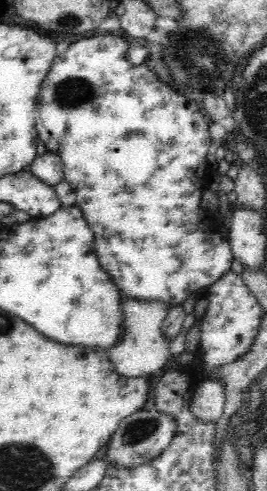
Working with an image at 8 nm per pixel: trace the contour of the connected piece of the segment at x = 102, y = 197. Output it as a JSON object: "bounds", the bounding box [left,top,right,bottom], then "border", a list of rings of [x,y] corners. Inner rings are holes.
{"bounds":[36,32,234,306],"border":[[[98,32],[98,33],[96,33],[96,34],[93,34],[93,36],[92,36],[92,37],[87,37],[87,38],[85,38],[85,37],[83,37],[83,38],[78,38],[78,41],[77,41],[77,42],[74,42],[74,43],[71,43],[71,44],[70,44],[70,45],[69,45],[69,46],[68,46],[68,48],[67,48],[67,50],[66,50],[66,51],[65,51],[65,52],[63,52],[63,54],[59,54],[59,56],[58,56],[58,55],[57,55],[57,56],[56,56],[56,57],[55,57],[55,58],[54,58],[54,59],[53,59],[53,62],[52,62],[52,63],[51,63],[51,66],[50,66],[50,69],[49,69],[49,72],[47,72],[47,74],[46,74],[46,77],[45,77],[45,80],[43,80],[43,82],[41,82],[41,100],[38,100],[38,116],[39,116],[39,120],[37,120],[37,122],[36,122],[36,129],[37,129],[37,132],[38,132],[38,133],[39,133],[39,138],[40,138],[40,140],[42,140],[42,141],[43,141],[43,142],[45,142],[45,145],[46,145],[46,146],[47,146],[47,150],[48,150],[48,151],[47,151],[47,152],[53,152],[53,153],[55,153],[55,154],[57,154],[57,155],[58,155],[58,157],[59,157],[59,158],[60,158],[60,159],[61,159],[61,162],[62,162],[62,163],[63,163],[63,168],[64,168],[64,179],[65,179],[65,180],[66,180],[66,181],[67,181],[67,182],[69,182],[69,183],[70,183],[70,184],[71,184],[71,185],[72,185],[72,186],[73,186],[73,188],[74,188],[74,191],[75,191],[75,194],[76,194],[76,205],[77,205],[77,206],[78,206],[78,207],[79,207],[79,208],[80,208],[80,209],[81,209],[81,211],[83,211],[83,216],[84,216],[84,218],[85,218],[85,219],[87,219],[87,224],[88,224],[88,225],[89,225],[89,227],[91,227],[91,230],[92,230],[92,231],[93,231],[93,234],[94,234],[94,235],[95,235],[95,254],[96,254],[96,255],[97,255],[97,257],[99,257],[99,263],[101,263],[101,268],[103,268],[103,270],[105,270],[105,271],[107,271],[107,274],[108,274],[108,275],[109,275],[109,276],[111,276],[111,280],[112,280],[112,282],[113,282],[113,283],[115,283],[115,286],[116,286],[116,287],[117,287],[117,288],[118,288],[118,289],[119,289],[119,292],[120,292],[120,293],[123,293],[123,296],[124,296],[124,298],[133,298],[133,299],[139,299],[139,300],[156,300],[156,302],[163,302],[163,303],[167,303],[167,306],[171,306],[171,305],[172,305],[172,304],[177,304],[177,303],[182,303],[182,302],[183,302],[183,301],[184,301],[184,300],[185,300],[185,298],[187,298],[187,297],[188,297],[188,296],[189,296],[189,295],[191,295],[191,294],[196,294],[196,295],[197,295],[197,296],[198,296],[198,295],[199,295],[199,294],[201,294],[201,293],[204,293],[204,291],[205,291],[205,288],[207,288],[207,287],[209,287],[209,286],[210,286],[210,284],[211,284],[211,283],[213,283],[213,282],[217,282],[217,280],[219,280],[219,278],[221,278],[221,276],[223,276],[223,274],[225,274],[225,272],[227,272],[227,271],[229,271],[229,270],[231,270],[231,268],[230,268],[230,264],[231,264],[231,263],[232,263],[232,260],[233,260],[233,258],[234,258],[234,256],[233,256],[233,255],[232,255],[232,250],[231,250],[231,249],[230,249],[230,246],[229,246],[229,243],[228,243],[228,241],[225,241],[225,240],[223,240],[223,239],[222,239],[222,237],[221,237],[221,236],[220,236],[220,235],[219,235],[219,233],[218,233],[218,234],[217,234],[217,233],[215,233],[215,228],[204,228],[204,227],[203,227],[203,226],[201,226],[201,224],[200,224],[200,221],[201,221],[201,220],[202,220],[202,217],[205,217],[205,216],[206,216],[206,214],[207,214],[207,213],[208,213],[208,212],[206,212],[206,211],[204,211],[204,210],[203,210],[203,209],[202,209],[202,208],[201,208],[201,205],[200,205],[200,200],[201,200],[201,191],[202,191],[202,190],[203,190],[203,188],[204,188],[204,187],[205,187],[205,186],[204,186],[204,184],[205,184],[205,180],[207,180],[207,179],[208,179],[208,178],[209,178],[209,177],[210,177],[210,174],[211,174],[211,172],[212,172],[212,171],[211,171],[211,169],[210,169],[210,168],[209,168],[209,165],[208,165],[208,163],[207,163],[207,157],[206,157],[206,154],[207,154],[207,150],[209,150],[209,145],[210,145],[210,135],[209,135],[209,131],[208,131],[208,123],[209,123],[209,120],[208,120],[208,119],[207,119],[207,116],[206,116],[206,115],[203,115],[203,114],[202,114],[202,113],[201,113],[201,110],[200,110],[200,109],[199,109],[199,107],[198,107],[198,106],[197,106],[197,103],[195,103],[195,102],[194,102],[194,101],[193,101],[193,100],[190,100],[190,99],[187,99],[187,97],[185,97],[185,93],[182,93],[182,92],[181,92],[181,93],[180,93],[180,92],[179,92],[179,90],[177,90],[177,88],[176,88],[176,87],[175,87],[175,86],[174,86],[174,85],[169,85],[169,83],[166,83],[166,82],[163,82],[163,80],[161,80],[161,79],[159,79],[159,76],[157,76],[157,74],[155,74],[155,72],[152,72],[152,71],[151,71],[151,70],[150,70],[150,69],[149,69],[149,68],[148,68],[148,67],[147,67],[147,65],[145,65],[145,63],[142,63],[142,64],[140,64],[140,65],[133,65],[133,64],[132,64],[132,63],[131,63],[131,62],[130,62],[130,61],[129,61],[129,60],[128,60],[128,59],[127,59],[127,52],[129,52],[129,46],[130,46],[130,45],[129,45],[129,42],[128,42],[128,41],[127,41],[127,40],[126,40],[126,38],[125,38],[125,36],[124,36],[124,35],[123,35],[123,34],[122,34],[122,33],[120,33],[120,32],[118,32],[118,33],[111,33],[111,32]],[[65,92],[67,92],[67,94],[69,94],[69,96],[67,96],[67,100],[69,100],[69,104],[67,104],[67,102],[65,102],[65,100],[57,100],[57,98],[55,98],[55,96],[59,96],[59,94],[61,94],[61,96],[63,96],[63,94],[65,94]]]}

